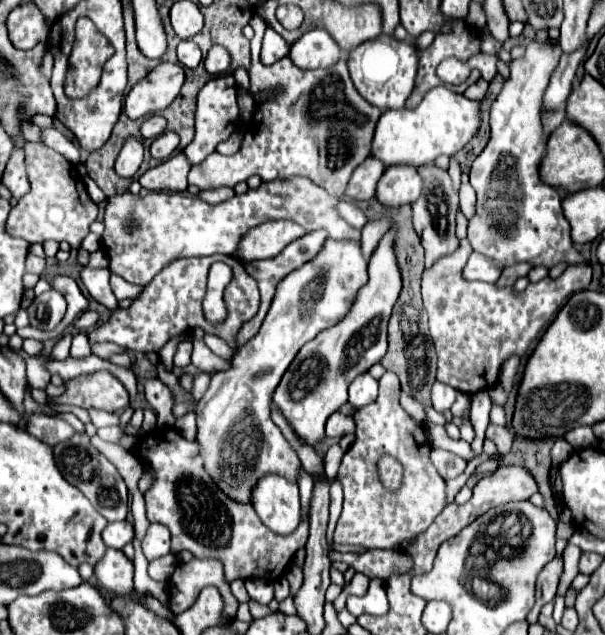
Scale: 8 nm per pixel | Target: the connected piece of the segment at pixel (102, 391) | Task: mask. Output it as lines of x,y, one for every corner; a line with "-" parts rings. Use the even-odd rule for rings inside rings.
97,371
97,373
81,375
77,379
69,379
65,387
67,391
59,399
49,399
49,401
77,405
83,409
97,407
111,413
129,405
127,389
109,371

